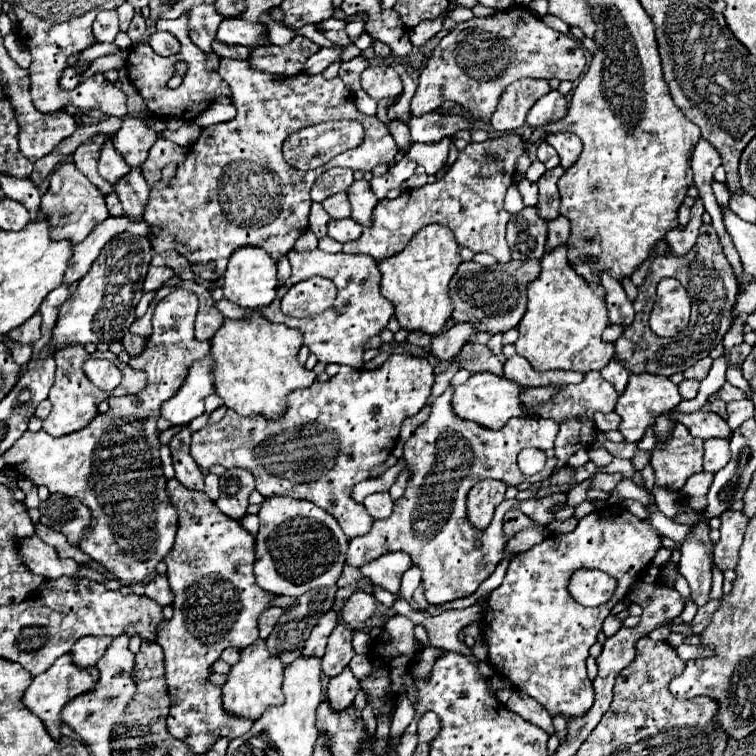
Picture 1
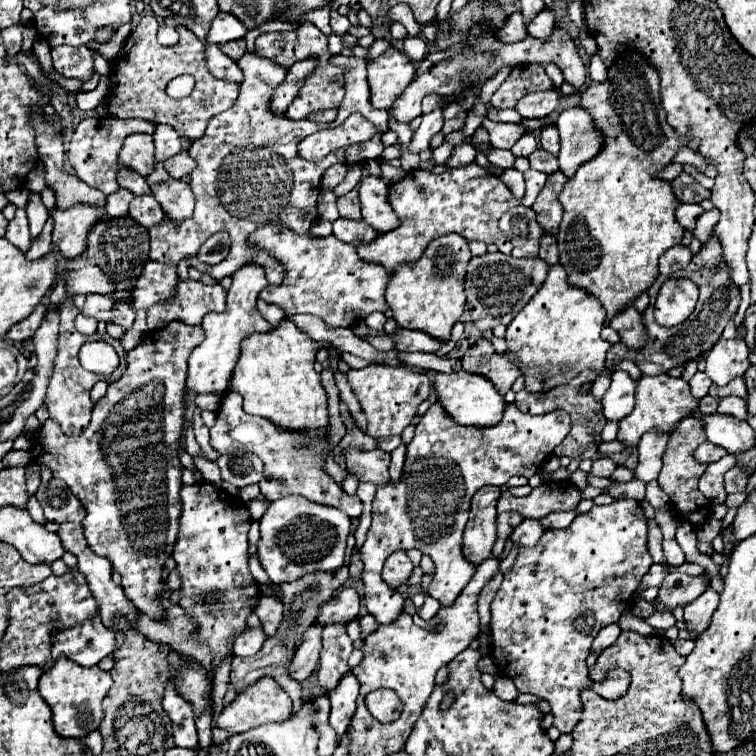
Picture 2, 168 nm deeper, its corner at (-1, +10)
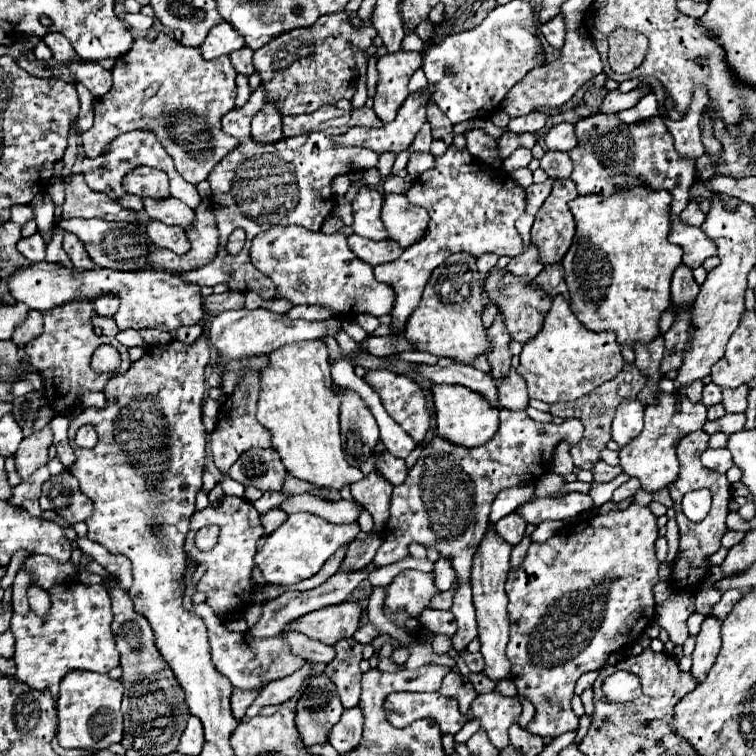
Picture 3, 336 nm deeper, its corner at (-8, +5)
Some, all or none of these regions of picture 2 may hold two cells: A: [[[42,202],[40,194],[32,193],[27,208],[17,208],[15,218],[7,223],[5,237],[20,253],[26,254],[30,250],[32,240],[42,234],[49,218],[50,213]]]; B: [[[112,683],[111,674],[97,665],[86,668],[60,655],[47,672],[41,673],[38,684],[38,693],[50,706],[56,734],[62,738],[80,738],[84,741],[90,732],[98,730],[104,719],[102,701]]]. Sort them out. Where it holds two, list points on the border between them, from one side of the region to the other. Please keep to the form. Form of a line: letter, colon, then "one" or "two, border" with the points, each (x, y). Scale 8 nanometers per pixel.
A: two, border (26, 209), (28, 229), (32, 239)
B: one

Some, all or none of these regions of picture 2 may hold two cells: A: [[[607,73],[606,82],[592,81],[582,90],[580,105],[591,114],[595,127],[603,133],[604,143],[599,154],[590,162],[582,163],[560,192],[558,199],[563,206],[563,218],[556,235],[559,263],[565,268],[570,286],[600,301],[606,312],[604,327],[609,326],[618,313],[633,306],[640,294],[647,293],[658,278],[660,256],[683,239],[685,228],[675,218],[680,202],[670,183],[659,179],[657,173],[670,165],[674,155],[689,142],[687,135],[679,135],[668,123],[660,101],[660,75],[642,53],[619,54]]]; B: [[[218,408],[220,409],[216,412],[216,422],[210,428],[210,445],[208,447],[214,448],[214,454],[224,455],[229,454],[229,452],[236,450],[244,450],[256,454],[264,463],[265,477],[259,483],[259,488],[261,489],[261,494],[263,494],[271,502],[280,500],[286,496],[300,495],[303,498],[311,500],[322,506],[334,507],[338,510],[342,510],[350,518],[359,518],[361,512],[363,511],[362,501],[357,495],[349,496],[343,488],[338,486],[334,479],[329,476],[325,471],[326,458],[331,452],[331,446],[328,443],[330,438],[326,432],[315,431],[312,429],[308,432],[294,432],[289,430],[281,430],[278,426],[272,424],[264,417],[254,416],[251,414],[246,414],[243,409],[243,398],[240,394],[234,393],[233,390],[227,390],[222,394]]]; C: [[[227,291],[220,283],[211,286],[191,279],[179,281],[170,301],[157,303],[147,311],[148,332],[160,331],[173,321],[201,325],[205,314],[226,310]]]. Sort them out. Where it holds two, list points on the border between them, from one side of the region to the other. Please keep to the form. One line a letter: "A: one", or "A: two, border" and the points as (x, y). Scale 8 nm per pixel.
A: one
B: one
C: one

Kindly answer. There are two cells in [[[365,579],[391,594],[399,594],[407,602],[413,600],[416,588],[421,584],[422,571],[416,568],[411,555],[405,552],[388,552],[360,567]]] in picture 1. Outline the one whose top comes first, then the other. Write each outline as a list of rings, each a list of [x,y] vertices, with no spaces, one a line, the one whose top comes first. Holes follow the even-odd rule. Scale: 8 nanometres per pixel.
[[[388,552],[379,556],[376,560],[360,567],[365,579],[369,579],[372,585],[377,585],[391,594],[398,594],[401,579],[406,570],[411,568],[414,560],[411,555],[405,552]]]
[[[415,563],[411,565],[409,570],[406,570],[402,576],[399,596],[401,599],[405,599],[407,602],[413,600],[414,592],[416,588],[421,584],[422,571],[416,568]]]

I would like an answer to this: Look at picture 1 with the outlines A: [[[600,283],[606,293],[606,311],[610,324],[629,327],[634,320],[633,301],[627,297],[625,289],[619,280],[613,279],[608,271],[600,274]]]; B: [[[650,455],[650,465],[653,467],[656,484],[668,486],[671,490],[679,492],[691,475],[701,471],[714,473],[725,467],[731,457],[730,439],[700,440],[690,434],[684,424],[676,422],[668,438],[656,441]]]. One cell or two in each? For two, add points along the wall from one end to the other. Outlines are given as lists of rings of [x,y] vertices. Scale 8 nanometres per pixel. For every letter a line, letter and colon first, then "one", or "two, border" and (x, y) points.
A: one
B: two, border (704, 440), (702, 442), (703, 470)

